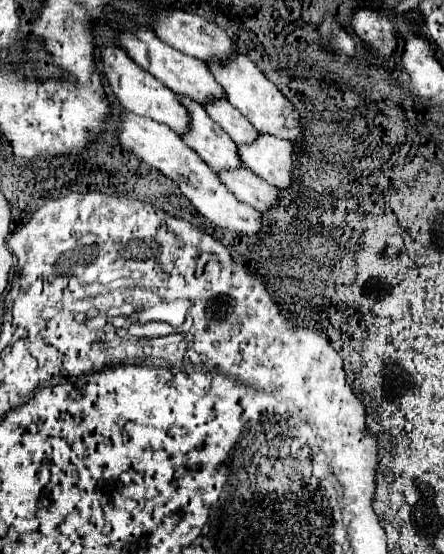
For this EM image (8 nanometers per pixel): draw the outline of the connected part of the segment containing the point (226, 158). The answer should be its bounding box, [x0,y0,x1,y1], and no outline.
[181,98,243,170]

